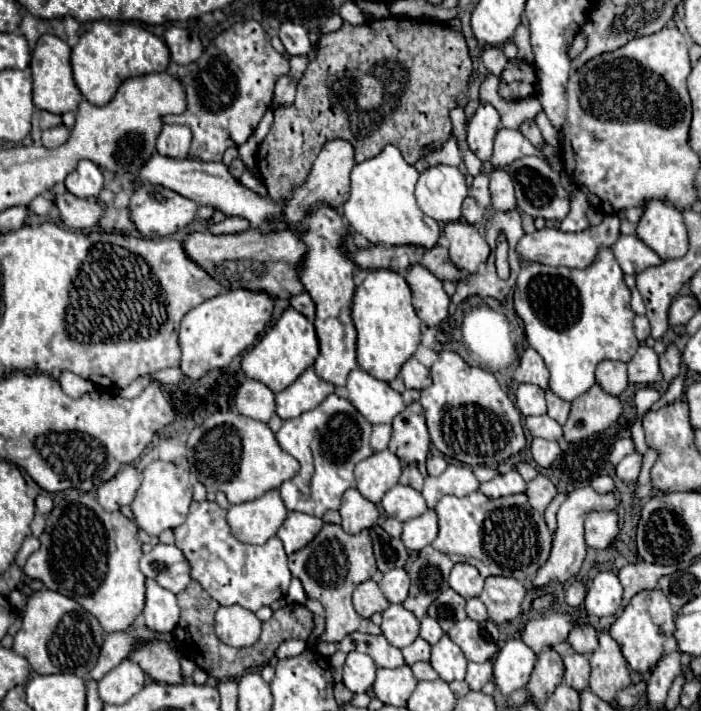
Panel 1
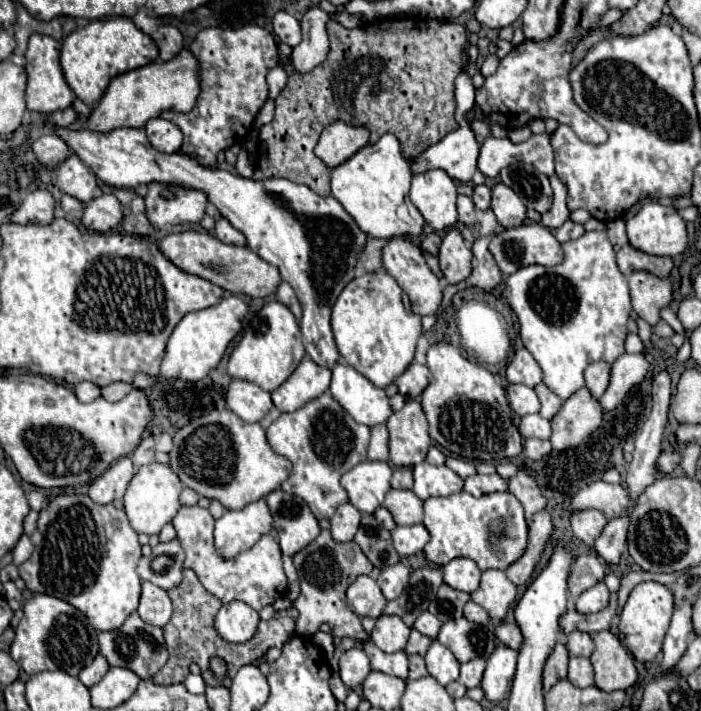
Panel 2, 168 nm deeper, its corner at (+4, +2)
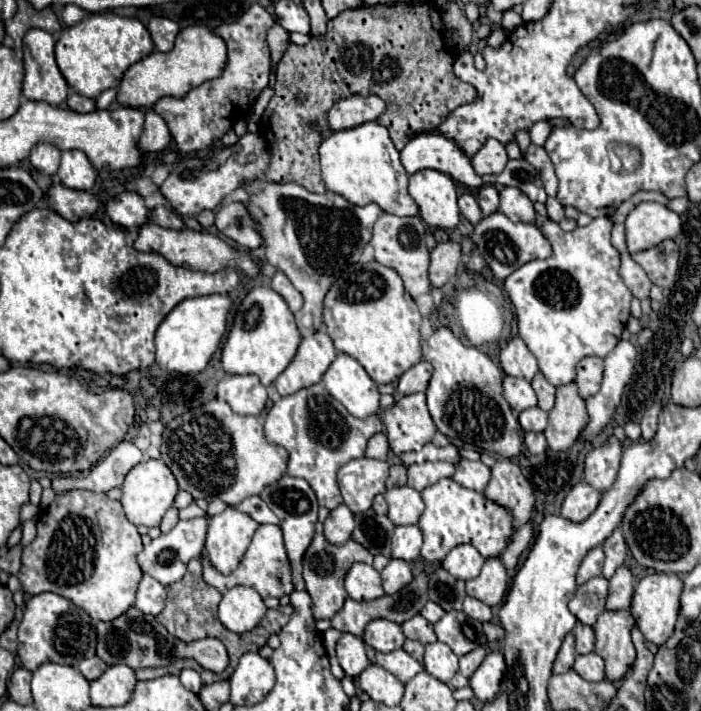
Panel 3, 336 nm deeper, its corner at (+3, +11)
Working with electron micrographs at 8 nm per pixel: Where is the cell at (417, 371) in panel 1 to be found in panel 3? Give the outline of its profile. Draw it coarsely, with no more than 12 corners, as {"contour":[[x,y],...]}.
{"contour":[[420,361],[398,381],[400,395],[426,391],[432,365]]}

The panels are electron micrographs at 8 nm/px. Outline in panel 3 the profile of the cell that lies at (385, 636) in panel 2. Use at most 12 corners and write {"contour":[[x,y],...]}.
{"contour":[[376,619],[366,625],[362,639],[380,653],[404,645],[398,623]]}

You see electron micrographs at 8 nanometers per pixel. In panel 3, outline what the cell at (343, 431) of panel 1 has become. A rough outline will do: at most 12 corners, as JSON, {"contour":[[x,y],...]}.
{"contour":[[322,383],[266,415],[288,475],[336,509],[340,465],[360,459],[378,415],[352,417]]}

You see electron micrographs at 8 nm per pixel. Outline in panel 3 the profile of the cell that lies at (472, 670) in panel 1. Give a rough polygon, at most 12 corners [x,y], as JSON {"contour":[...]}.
{"contour":[[484,647],[460,657],[460,673],[470,677],[486,657]]}

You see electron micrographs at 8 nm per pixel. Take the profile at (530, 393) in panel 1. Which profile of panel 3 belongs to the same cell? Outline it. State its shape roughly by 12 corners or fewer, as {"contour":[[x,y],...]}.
{"contour":[[506,377],[504,397],[514,411],[536,405],[526,379]]}

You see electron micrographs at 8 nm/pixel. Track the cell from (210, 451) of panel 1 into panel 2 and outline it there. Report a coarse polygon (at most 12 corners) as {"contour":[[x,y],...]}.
{"contour":[[227,408],[177,430],[185,486],[241,510],[293,464]]}

